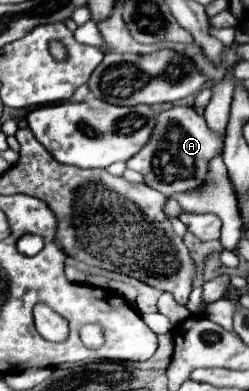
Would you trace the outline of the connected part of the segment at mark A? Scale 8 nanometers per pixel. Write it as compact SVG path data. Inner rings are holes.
M174 106L158 114L158 122L150 142L134 158L130 158L126 166L140 172L144 176L144 184L170 198L178 192L198 190L206 180L208 162L214 156L222 154L222 150L224 136L210 130L204 116L188 106Z

